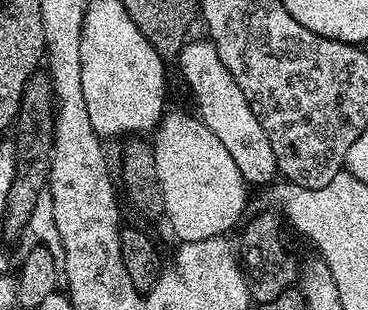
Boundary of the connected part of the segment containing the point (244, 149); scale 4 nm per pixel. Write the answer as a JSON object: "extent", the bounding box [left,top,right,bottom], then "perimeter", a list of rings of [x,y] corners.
{"extent":[178,40,277,182],"perimeter":[[[210,40],[192,41],[185,41],[178,65],[185,84],[196,100],[195,113],[206,124],[206,128],[210,128],[210,132],[214,132],[214,136],[222,140],[234,164],[238,164],[238,172],[242,172],[245,182],[268,182],[272,177],[277,177],[274,148],[270,148],[270,140],[262,124],[258,124],[258,116],[254,116],[246,96],[242,96],[242,88],[238,88],[226,64],[222,64],[216,46]]]}

